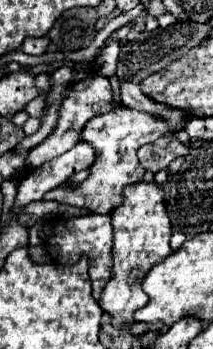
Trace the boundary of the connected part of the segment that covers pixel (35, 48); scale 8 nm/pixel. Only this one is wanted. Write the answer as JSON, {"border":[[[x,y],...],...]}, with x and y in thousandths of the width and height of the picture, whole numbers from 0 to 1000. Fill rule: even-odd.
{"border":[[[136,106],[136,112],[117,112],[99,140],[127,158],[202,158],[221,146],[221,135],[230,135],[230,106],[174,106],[174,112]]]}

